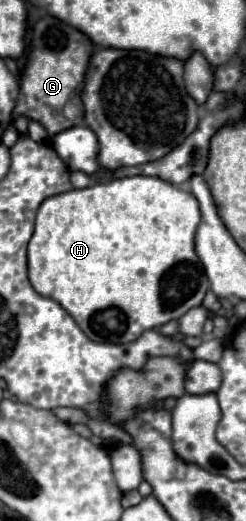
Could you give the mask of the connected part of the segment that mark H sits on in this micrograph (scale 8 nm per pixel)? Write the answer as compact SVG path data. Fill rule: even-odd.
M137 175L137 177L109 179L109 181L99 181L85 189L71 189L67 193L53 195L41 203L41 207L36 213L35 233L29 241L29 253L27 253L29 255L29 281L39 295L55 299L75 319L75 323L81 327L81 331L89 339L105 341L105 343L131 343L143 331L157 329L169 321L175 321L181 315L185 315L189 309L199 307L203 303L203 297L209 289L209 281L207 281L207 275L195 253L195 231L197 231L199 221L201 221L201 211L199 211L199 203L197 203L195 195L189 191L177 189L175 185L171 185L169 181L163 181L159 177Z

